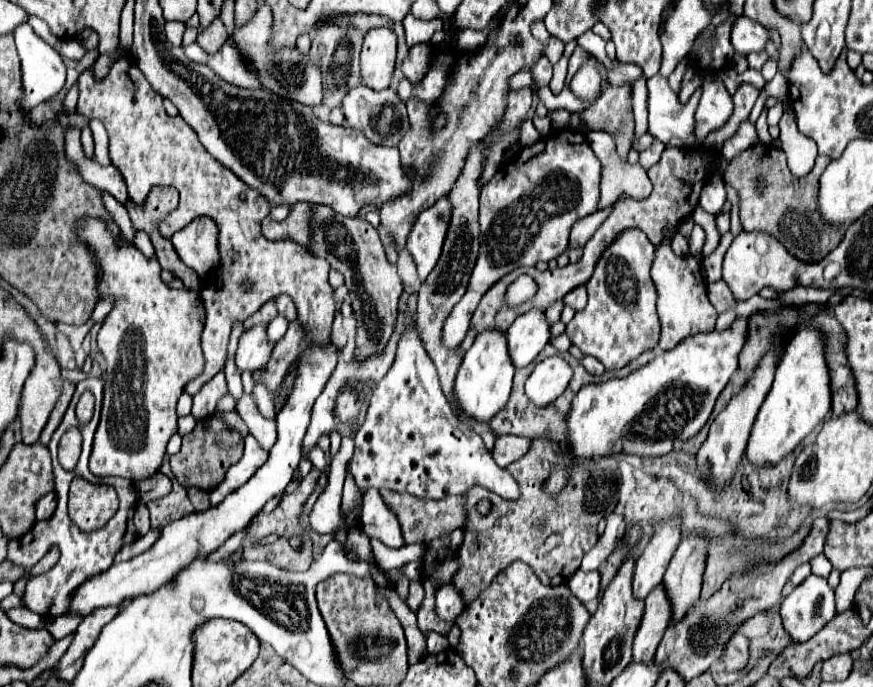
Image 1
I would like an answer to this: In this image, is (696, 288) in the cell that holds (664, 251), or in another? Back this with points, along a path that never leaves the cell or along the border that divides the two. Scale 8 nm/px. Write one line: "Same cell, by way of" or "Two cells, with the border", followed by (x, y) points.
Same cell, by way of (662, 263), (692, 298)

